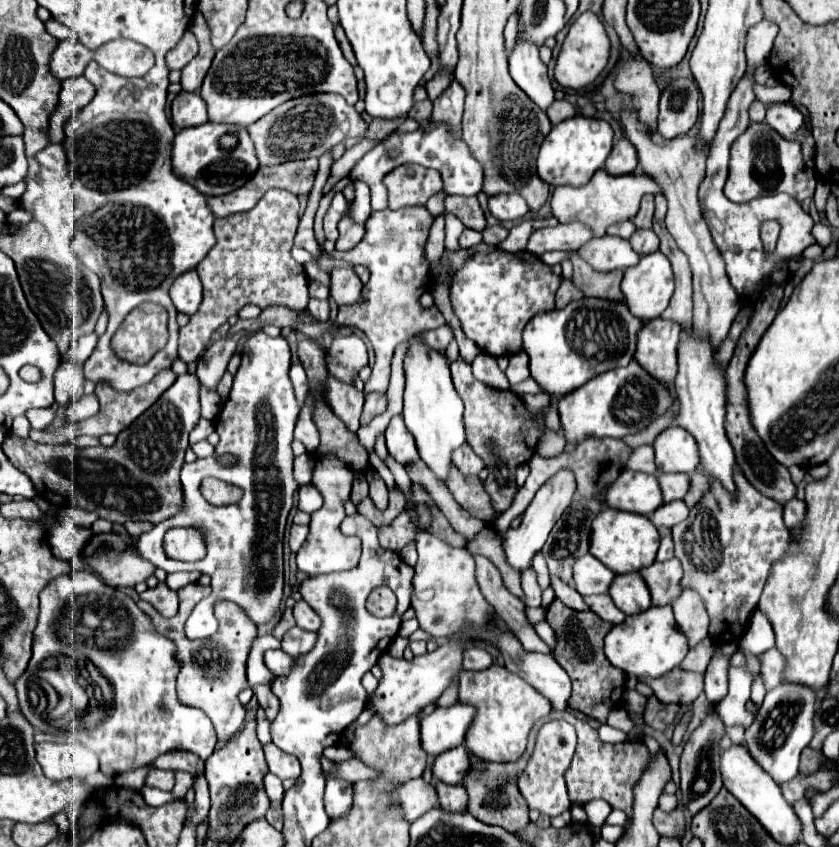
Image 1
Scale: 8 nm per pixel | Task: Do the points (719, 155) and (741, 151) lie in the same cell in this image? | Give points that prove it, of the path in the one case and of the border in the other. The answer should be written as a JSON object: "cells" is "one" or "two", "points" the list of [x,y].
{"cells":"two","points":[[751,123],[748,129],[745,129],[745,132],[732,142],[728,180],[725,181],[723,189],[725,195]]}

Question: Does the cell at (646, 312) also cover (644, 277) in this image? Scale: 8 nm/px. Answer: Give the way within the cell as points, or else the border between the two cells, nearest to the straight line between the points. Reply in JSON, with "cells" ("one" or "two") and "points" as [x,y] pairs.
{"cells":"one","points":[[644,295]]}

